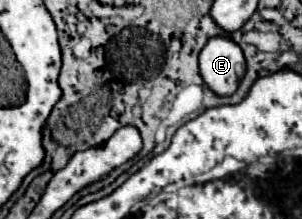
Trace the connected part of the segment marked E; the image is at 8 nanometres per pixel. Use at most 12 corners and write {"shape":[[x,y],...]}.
{"shape":[[213,37],[199,71],[217,95],[231,95],[245,75],[241,47]]}

